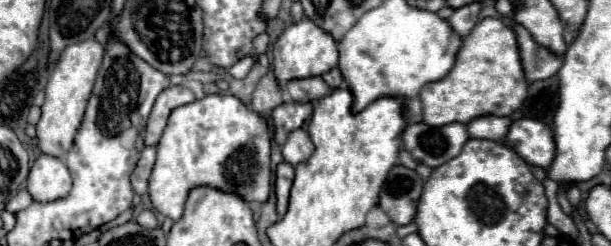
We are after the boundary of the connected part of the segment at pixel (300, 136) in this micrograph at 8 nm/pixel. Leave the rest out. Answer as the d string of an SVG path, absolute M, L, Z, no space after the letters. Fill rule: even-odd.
M295 129L295 131L291 131L291 133L287 135L287 141L283 143L281 153L283 153L283 159L285 159L287 163L299 165L299 163L303 163L305 159L311 157L313 149L315 149L315 145L313 145L313 141L309 139L307 131Z

